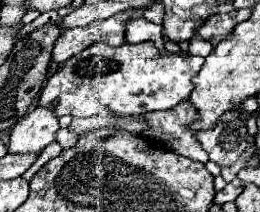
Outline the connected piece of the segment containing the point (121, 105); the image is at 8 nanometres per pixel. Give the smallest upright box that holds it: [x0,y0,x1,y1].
[40,42,204,116]

